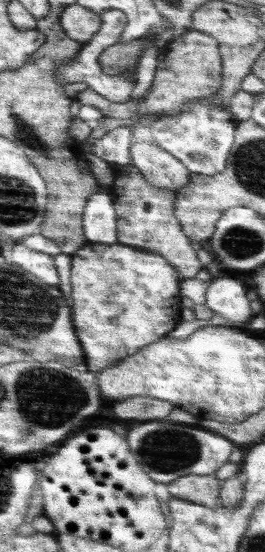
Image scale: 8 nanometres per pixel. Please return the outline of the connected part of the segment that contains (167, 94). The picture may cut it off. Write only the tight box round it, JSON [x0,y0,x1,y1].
[77,30,222,119]

